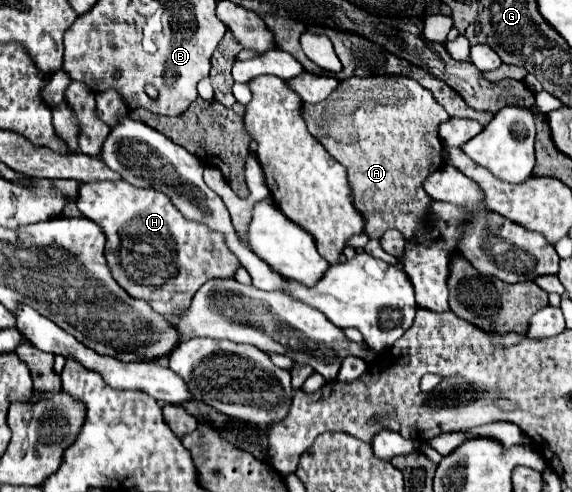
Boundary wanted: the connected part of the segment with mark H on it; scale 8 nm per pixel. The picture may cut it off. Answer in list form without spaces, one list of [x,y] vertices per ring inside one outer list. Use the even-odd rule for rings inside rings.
[[[124,180],[84,184],[78,194],[76,206],[82,214],[90,214],[92,220],[114,220],[114,228],[106,230],[106,238],[108,238],[106,260],[108,260],[112,278],[116,282],[120,282],[120,286],[128,294],[132,294],[132,298],[148,302],[154,312],[158,312],[166,318],[188,308],[192,294],[196,294],[196,290],[206,280],[230,278],[230,276],[234,276],[236,268],[240,266],[240,262],[228,250],[222,234],[216,234],[196,222],[184,220],[184,216],[168,202],[168,196],[164,196],[156,190],[140,190],[134,186],[128,186],[128,182],[124,182]]]

